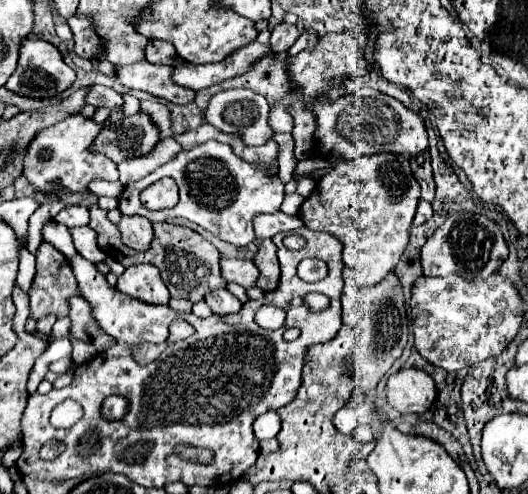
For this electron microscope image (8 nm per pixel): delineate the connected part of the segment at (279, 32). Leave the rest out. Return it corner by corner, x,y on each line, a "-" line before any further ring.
280,22
272,28
272,38
270,38
270,46
272,46
272,52
280,54
282,50
288,50
296,38
300,36
300,30
296,24
286,24
286,22

